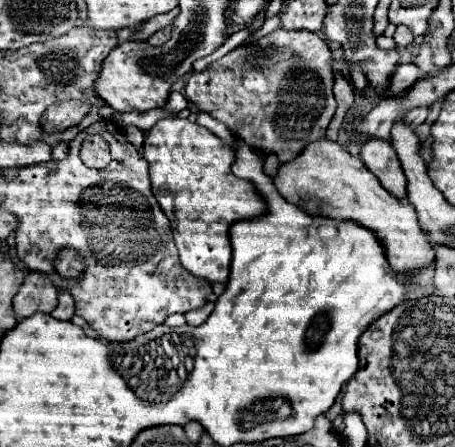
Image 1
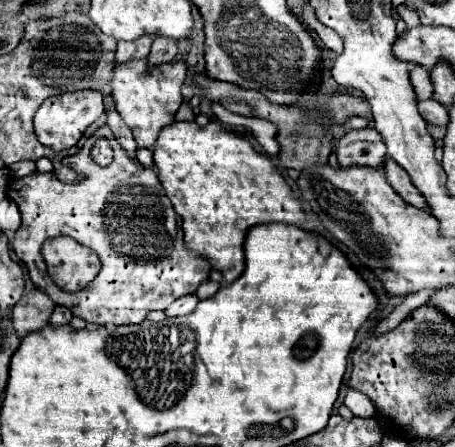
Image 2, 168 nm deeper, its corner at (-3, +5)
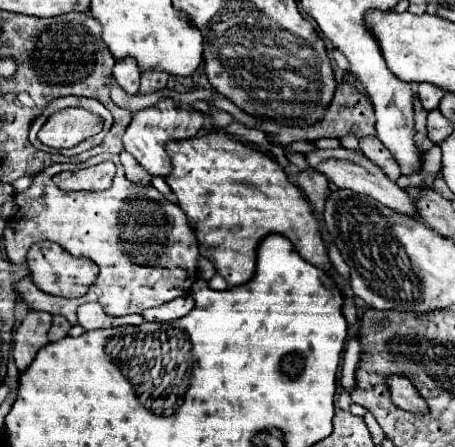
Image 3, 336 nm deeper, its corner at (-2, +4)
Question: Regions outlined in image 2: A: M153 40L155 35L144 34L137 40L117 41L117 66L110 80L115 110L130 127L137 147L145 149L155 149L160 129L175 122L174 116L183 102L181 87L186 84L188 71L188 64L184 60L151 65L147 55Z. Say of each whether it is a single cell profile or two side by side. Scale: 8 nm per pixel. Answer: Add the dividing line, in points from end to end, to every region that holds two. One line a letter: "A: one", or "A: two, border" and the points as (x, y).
A: two, border (146, 57), (133, 57), (117, 64)

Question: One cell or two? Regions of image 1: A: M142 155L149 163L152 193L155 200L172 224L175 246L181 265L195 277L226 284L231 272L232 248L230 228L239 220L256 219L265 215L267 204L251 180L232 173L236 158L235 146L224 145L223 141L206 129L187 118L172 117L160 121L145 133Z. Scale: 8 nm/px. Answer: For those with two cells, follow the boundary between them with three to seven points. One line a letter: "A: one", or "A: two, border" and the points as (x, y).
A: one

